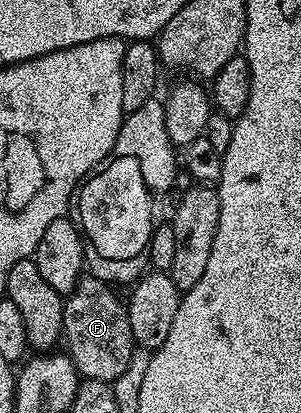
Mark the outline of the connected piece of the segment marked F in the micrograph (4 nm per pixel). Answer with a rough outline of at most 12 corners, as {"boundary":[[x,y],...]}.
{"boundary":[[81,277],[63,308],[80,376],[113,383],[135,349],[127,309]]}

